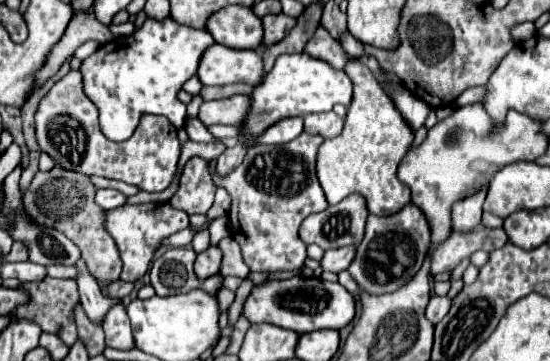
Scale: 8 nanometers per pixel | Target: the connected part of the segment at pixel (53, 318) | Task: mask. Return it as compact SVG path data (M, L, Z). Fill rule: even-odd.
M45 277L41 281L31 281L31 283L21 283L19 289L27 295L27 301L17 307L17 315L23 319L35 321L45 333L55 333L59 335L65 345L73 345L77 341L77 327L73 321L73 305L79 301L77 295L77 283L75 279L53 279Z

